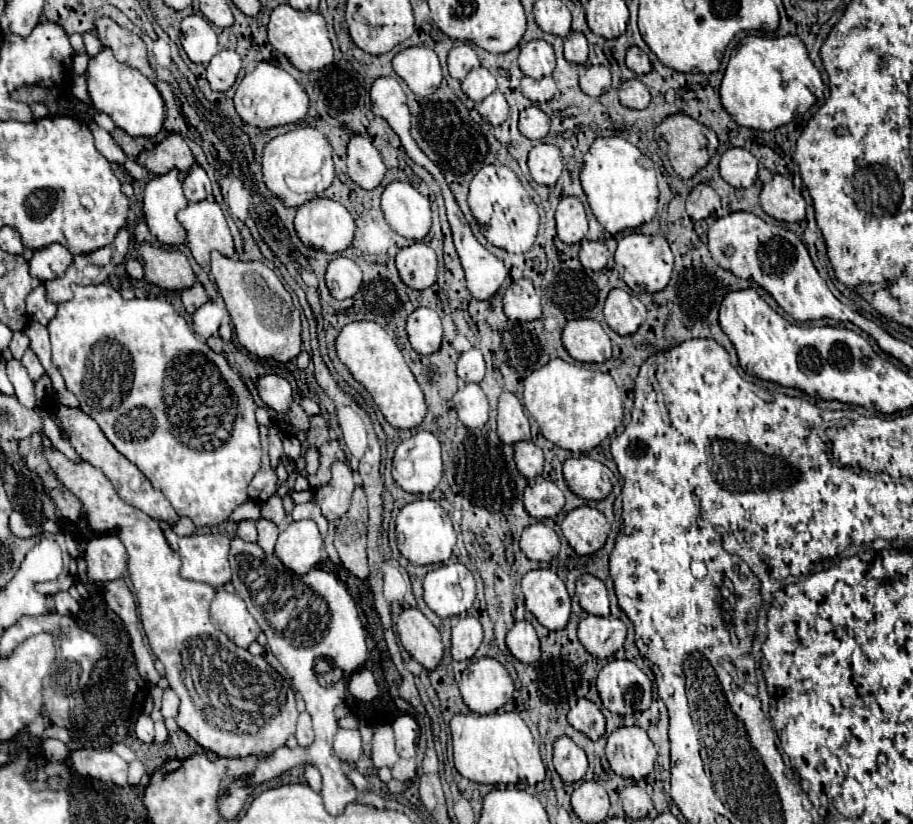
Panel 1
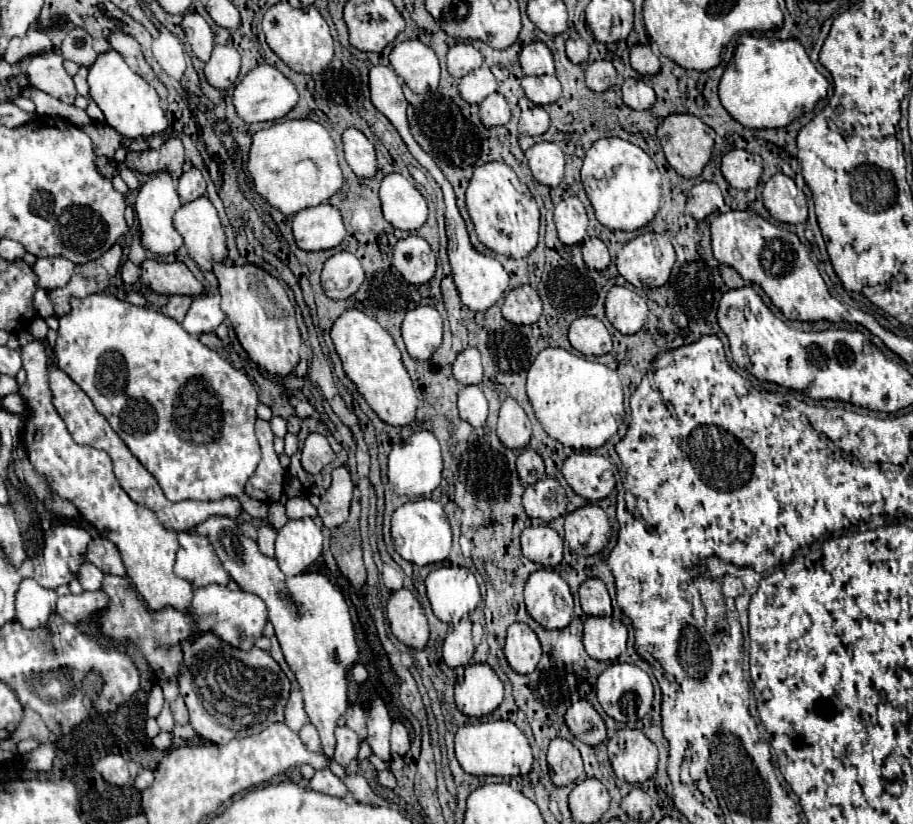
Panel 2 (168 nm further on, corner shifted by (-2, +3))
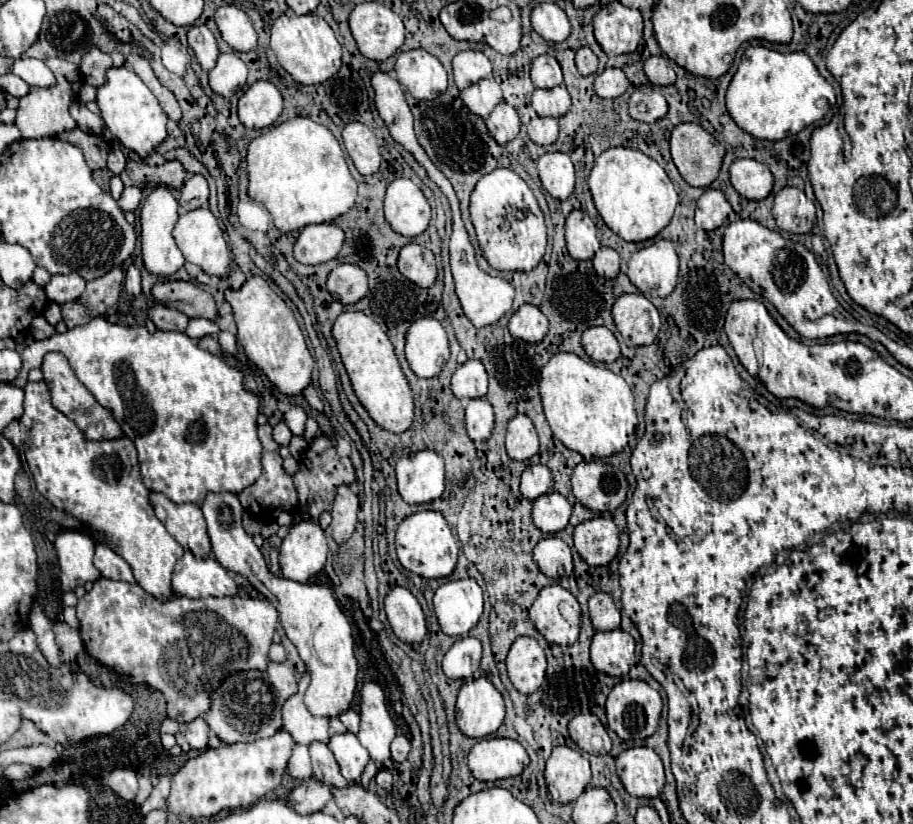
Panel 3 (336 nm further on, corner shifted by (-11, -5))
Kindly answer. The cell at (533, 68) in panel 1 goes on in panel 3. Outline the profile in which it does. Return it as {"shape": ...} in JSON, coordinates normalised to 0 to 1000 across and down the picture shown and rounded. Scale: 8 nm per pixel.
{"shape":[[[591,67],[583,74],[583,101],[591,108],[616,103],[616,86],[605,67]]]}

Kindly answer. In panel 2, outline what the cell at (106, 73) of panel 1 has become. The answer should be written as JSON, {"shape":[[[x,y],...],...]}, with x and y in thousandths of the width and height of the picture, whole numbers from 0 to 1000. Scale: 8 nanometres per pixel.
{"shape":[[[122,59],[117,64],[111,64],[104,72],[102,81],[97,84],[95,98],[97,98],[97,115],[113,135],[117,152],[122,152],[135,166],[139,169],[165,166],[183,157],[183,144],[172,110],[159,96],[154,96],[154,91],[143,86],[128,62]]]}

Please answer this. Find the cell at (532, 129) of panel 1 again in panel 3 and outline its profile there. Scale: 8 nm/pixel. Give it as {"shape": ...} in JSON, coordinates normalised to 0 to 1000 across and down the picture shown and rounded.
{"shape":[[[585,142],[578,149],[578,166],[587,176],[602,176],[611,169],[611,147],[607,142]]]}

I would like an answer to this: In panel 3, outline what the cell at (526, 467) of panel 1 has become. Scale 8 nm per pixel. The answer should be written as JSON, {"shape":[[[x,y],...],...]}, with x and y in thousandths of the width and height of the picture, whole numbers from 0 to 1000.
{"shape":[[[581,564],[572,574],[570,596],[576,606],[585,608],[591,601],[598,601],[605,596],[605,574],[598,564]]]}

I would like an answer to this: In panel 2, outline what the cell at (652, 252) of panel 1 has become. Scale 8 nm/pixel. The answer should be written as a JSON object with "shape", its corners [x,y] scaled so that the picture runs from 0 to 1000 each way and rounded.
{"shape":[[[704,283],[685,295],[676,307],[678,331],[698,351],[720,351],[731,343],[739,322],[739,302],[733,288]]]}

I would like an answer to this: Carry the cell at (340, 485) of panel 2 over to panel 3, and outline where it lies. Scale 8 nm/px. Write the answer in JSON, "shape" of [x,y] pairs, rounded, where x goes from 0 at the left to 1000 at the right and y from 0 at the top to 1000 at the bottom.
{"shape":[[[379,589],[370,591],[366,618],[364,618],[364,635],[355,642],[357,649],[364,652],[370,661],[379,659],[388,647],[388,640],[392,632],[392,618],[394,618],[394,610],[390,598],[386,598],[383,591]]]}

